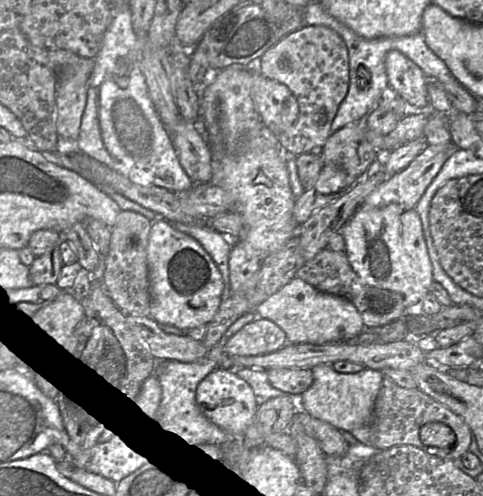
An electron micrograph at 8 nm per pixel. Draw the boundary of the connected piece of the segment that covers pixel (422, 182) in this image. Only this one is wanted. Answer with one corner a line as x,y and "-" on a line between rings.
453,143
428,146
409,166
393,175
388,181
384,182
370,193
365,198
362,205
380,208
391,204
398,204
406,209
415,209
427,187
437,176
444,163
456,148

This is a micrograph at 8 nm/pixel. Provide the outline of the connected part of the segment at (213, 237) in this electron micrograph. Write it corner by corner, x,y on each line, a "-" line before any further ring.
178,222
171,224
176,230
196,239
210,255
221,272
224,282
221,301
226,300
230,295
229,256
232,247
231,239
211,227
201,227
203,225
188,225

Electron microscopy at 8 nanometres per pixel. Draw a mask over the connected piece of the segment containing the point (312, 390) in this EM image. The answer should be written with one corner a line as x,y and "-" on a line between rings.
318,365
311,371
313,383
298,397
300,410
331,424
339,431
351,433
362,444
372,446
371,422
374,404
383,380
382,373
365,368
357,373
342,374
337,373
332,365

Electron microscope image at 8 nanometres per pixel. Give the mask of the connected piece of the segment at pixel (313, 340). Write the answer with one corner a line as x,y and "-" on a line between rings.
298,277
263,301
254,312
258,317
268,319
280,327
290,344
322,345
348,341
365,330
360,313
349,300
323,293

